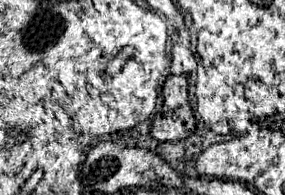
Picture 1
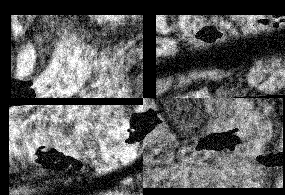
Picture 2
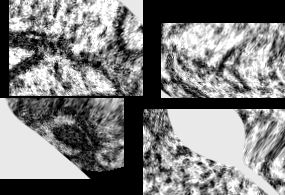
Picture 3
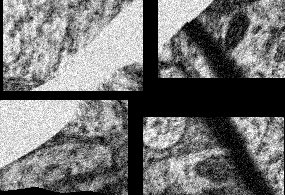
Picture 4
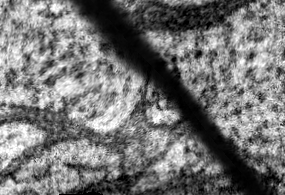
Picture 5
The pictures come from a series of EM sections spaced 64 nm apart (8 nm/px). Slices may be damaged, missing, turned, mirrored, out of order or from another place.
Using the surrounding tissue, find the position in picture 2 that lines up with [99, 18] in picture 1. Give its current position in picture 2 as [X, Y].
[81, 62]

